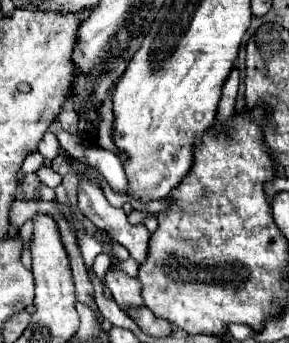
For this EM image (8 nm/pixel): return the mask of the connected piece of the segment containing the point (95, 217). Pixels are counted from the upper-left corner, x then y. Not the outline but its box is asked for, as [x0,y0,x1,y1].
[78,180,150,264]

